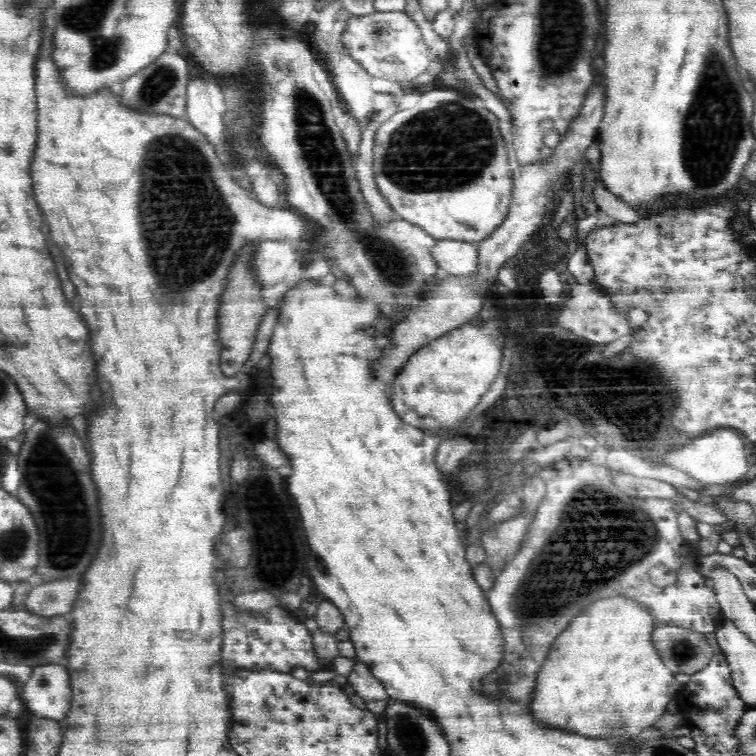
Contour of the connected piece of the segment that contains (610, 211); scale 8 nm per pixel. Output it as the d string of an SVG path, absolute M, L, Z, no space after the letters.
M588 182L588 185L590 184L592 184L593 200L599 206L599 210L606 212L616 222L632 224L644 218L642 211L632 210L632 207L622 202L615 194L608 192L600 182Z

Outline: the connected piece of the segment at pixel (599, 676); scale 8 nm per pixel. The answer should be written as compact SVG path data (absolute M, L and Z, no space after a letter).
M623 595L595 602L586 612L574 617L553 642L533 688L533 716L539 724L554 724L552 727L562 728L562 732L574 732L588 738L636 738L666 713L666 705L682 690L683 684L674 679L675 674L653 647L652 634L658 622L644 604Z

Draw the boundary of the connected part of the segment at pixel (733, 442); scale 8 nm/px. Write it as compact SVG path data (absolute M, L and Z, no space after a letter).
M714 428L714 432L706 432L698 436L692 444L684 445L678 451L670 451L664 462L674 469L680 469L704 485L728 484L740 480L748 474L748 456L746 456L747 439L742 433L732 428Z

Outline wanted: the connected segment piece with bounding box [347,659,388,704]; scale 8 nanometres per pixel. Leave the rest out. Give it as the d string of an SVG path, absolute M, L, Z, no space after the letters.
M359 660L353 666L353 671L347 677L348 684L356 692L355 698L365 704L370 700L386 700L388 693L383 684L370 672L370 669Z

